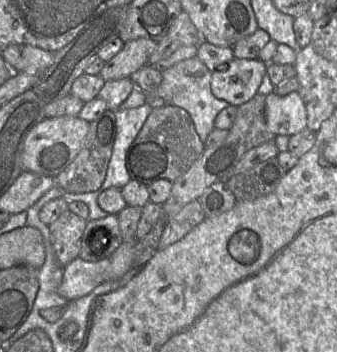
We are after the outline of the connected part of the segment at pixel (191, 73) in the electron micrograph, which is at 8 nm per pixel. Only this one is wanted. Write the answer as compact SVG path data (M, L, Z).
M193 57L164 69L161 74L162 81L153 95L162 98L167 105L185 109L192 118L201 141L206 144L209 133L215 128L214 121L217 114L229 105L225 100L217 99L212 94L210 88L212 71L197 57Z

